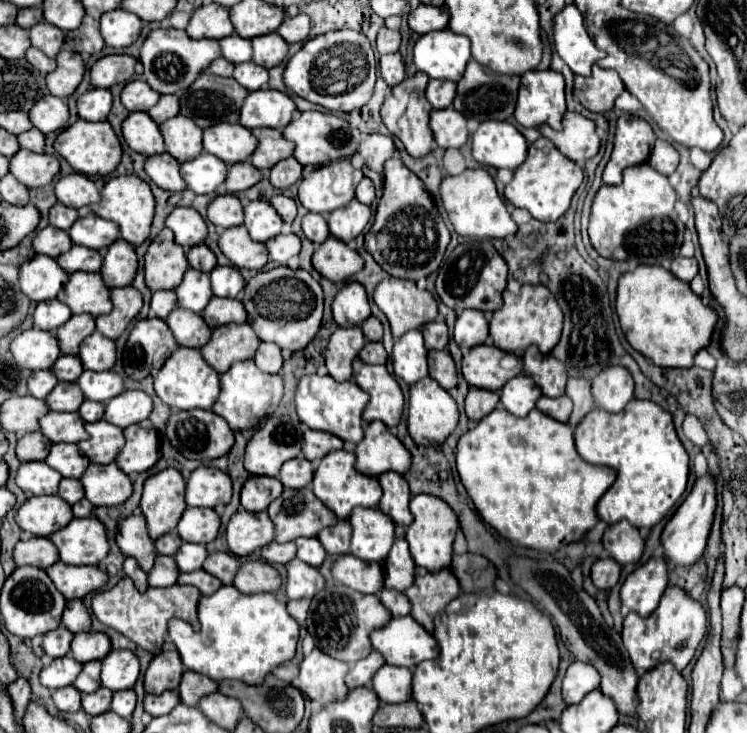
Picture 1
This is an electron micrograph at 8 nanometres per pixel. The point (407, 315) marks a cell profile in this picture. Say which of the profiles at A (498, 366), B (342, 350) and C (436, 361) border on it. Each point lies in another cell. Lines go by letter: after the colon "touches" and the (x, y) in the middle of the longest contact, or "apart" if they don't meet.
A: apart
B: apart
C: apart

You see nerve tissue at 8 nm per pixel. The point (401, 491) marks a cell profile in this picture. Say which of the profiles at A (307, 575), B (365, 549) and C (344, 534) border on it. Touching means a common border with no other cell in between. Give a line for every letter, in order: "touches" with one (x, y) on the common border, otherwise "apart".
A: apart
B: touches (386, 514)
C: apart

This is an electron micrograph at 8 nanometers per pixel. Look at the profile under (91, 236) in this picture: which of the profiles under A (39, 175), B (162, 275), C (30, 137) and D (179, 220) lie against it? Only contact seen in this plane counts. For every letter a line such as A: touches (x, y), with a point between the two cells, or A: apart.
A: apart
B: apart
C: apart
D: apart

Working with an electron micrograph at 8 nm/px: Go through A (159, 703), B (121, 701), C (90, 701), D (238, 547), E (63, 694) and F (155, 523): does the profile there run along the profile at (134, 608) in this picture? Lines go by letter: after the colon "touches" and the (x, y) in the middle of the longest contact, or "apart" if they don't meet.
A: apart
B: apart
C: apart
D: apart
E: apart
F: apart

